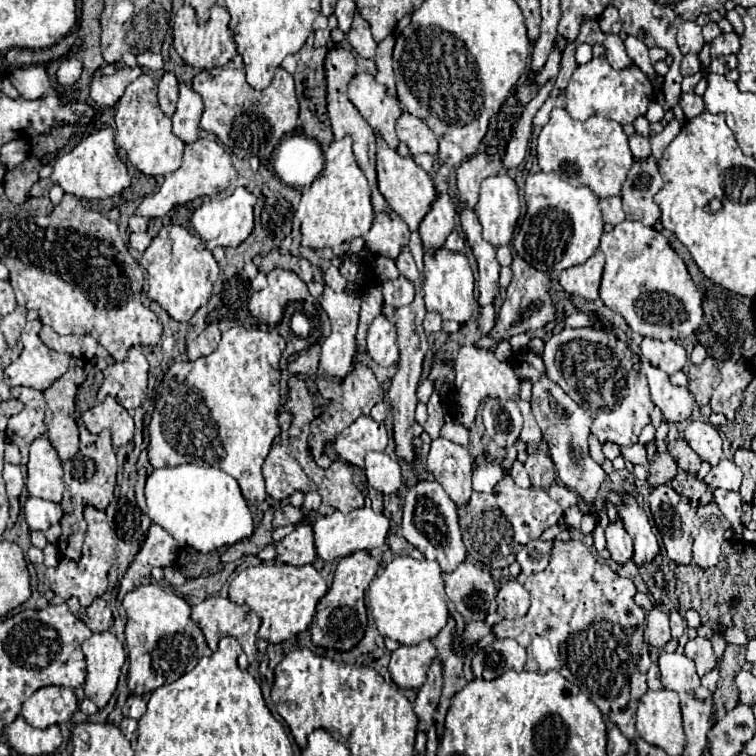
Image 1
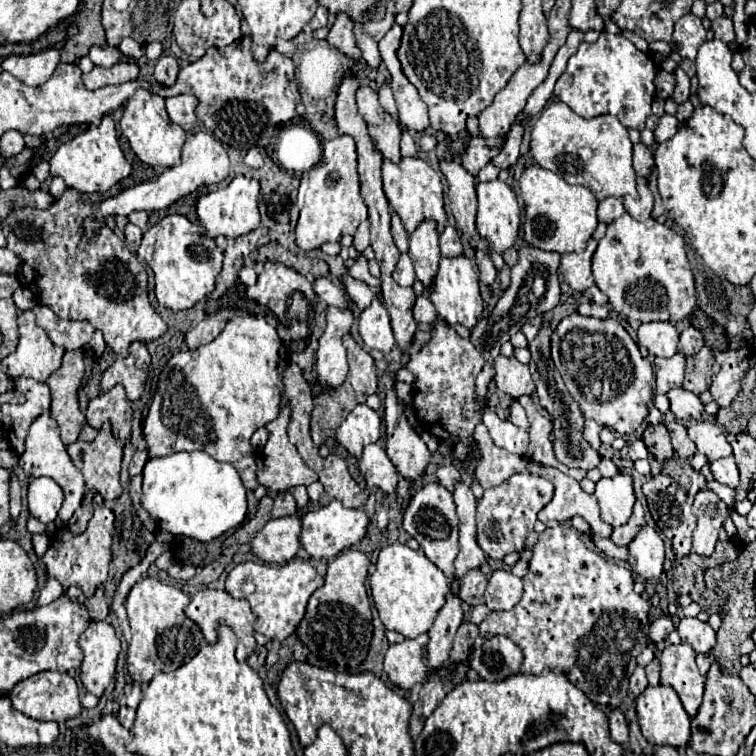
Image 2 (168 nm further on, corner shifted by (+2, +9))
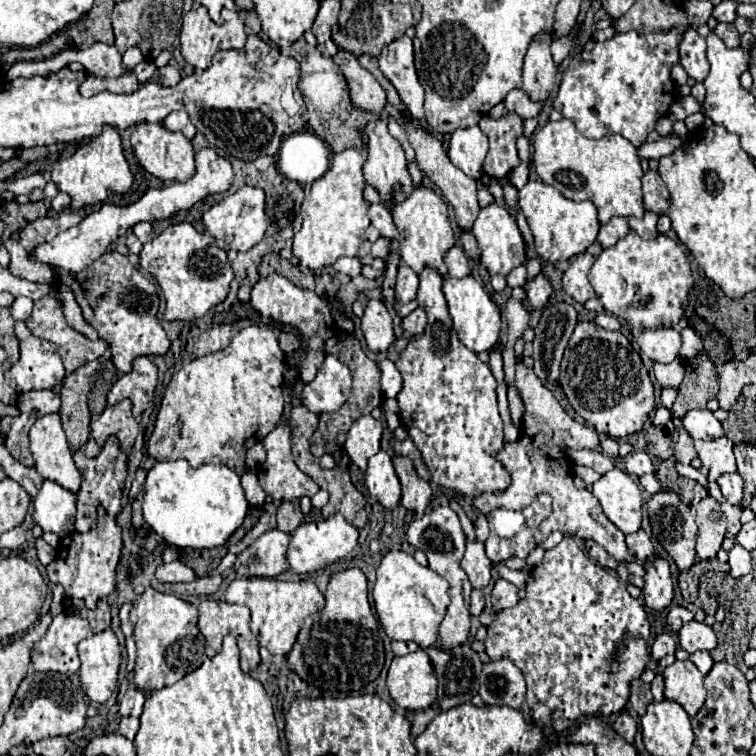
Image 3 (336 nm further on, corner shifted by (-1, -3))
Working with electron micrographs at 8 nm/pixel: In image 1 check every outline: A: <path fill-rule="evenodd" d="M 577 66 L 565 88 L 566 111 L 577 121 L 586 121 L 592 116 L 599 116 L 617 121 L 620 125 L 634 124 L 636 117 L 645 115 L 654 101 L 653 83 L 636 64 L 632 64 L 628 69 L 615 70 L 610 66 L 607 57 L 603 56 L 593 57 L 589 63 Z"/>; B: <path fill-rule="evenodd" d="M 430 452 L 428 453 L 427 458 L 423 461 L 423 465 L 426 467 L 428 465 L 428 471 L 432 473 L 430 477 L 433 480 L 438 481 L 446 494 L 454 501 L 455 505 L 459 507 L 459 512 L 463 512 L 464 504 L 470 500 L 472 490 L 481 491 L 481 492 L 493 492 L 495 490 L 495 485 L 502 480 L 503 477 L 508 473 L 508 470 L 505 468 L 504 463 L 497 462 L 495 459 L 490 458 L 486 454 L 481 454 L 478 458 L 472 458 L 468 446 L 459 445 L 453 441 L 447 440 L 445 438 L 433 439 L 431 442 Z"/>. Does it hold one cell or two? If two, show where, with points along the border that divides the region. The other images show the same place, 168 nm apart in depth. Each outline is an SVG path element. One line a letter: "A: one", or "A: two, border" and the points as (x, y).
A: one
B: two, border (475, 458), (470, 480), (470, 486), (473, 489)

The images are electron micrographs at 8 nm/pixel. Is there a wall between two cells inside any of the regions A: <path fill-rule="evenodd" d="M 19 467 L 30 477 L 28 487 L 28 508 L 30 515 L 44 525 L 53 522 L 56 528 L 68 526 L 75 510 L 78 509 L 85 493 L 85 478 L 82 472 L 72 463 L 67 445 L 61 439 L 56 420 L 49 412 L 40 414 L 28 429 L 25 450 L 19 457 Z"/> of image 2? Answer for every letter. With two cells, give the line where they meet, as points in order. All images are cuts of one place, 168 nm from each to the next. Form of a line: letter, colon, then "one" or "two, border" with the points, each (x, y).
A: two, border (30, 478), (39, 475), (49, 476), (63, 491), (63, 501), (57, 510), (55, 520)

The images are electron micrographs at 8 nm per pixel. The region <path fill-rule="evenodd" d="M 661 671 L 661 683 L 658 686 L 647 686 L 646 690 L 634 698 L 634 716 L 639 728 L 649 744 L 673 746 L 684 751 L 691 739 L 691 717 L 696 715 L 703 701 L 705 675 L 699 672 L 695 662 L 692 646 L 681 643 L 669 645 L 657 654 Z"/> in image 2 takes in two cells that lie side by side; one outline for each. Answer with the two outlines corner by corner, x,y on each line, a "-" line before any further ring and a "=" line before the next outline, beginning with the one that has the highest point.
669,643
657,656
661,667
661,684
674,688
684,710
693,717
702,704
706,680
696,665
697,654
690,644
674,646
=
661,683
655,687
648,685
633,701
636,702
636,708
633,706
634,716
649,744
673,746
684,751
691,739
691,717
684,710
682,701
672,686

